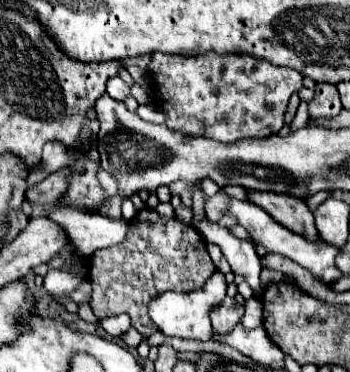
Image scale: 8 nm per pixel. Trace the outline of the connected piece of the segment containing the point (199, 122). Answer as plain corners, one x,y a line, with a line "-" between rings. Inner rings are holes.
153,53
149,73
153,75
159,103
167,115
167,127
175,131
183,131
187,135
203,135
225,143
233,143
245,137
275,135
283,127
283,117
289,97
303,87
301,83
303,77
297,71
287,67
277,67
249,55
209,53
205,57
183,57
183,55

